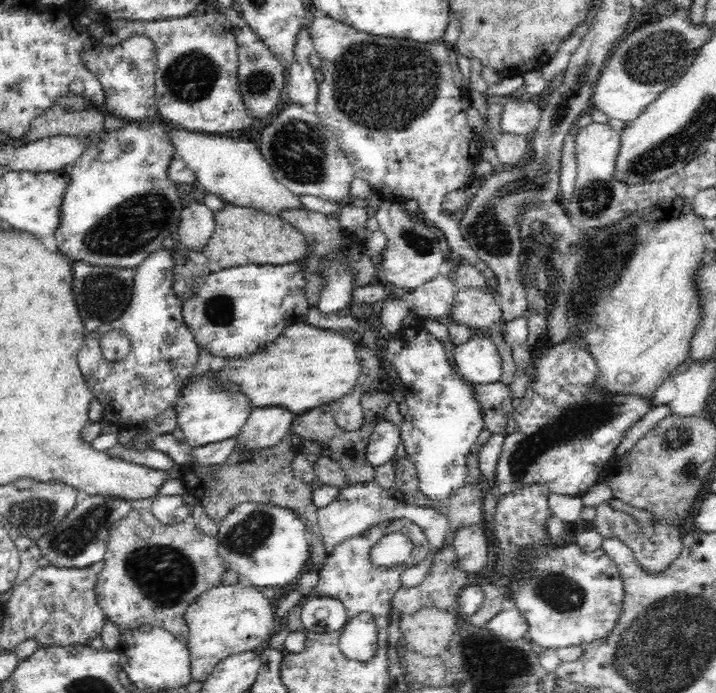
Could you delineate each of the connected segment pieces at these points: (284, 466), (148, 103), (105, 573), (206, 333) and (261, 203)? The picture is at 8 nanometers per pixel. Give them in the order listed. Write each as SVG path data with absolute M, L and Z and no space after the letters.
M287 436L272 448L259 452L234 453L222 464L202 466L192 460L190 464L182 465L180 479L188 484L187 493L200 500L206 516L219 523L237 504L252 501L292 509L303 520L307 532L318 534L321 530L317 521L319 508L312 498L314 485L305 483L292 474L291 464L298 453Z
M136 35L120 44L103 45L88 37L81 49L81 62L100 81L105 92L104 110L122 120L148 120L160 118L156 99L156 43L149 36Z
M131 508L125 517L109 527L106 543L95 586L97 604L103 608L107 619L118 625L121 633L134 625L160 625L176 638L185 639L189 633L185 623L185 608L202 592L222 585L222 574L229 570L230 565L219 553L216 537L200 531L192 515L181 523L162 524L152 511Z
M298 263L274 265L244 265L223 268L210 272L202 288L183 301L183 318L198 346L208 350L212 356L244 356L263 349L277 336L298 320L298 314L308 307L304 266Z
M173 128L175 158L183 160L194 172L196 183L205 192L219 196L224 205L262 209L279 216L284 210L302 208L298 195L288 191L276 178L258 145L250 140L228 138L228 134L194 132Z

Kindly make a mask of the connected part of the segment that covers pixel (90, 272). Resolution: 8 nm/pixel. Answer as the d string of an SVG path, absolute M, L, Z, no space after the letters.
M72 261L74 264L75 299L78 304L80 317L86 327L86 332L94 330L120 318L129 306L129 299L133 291L133 276L135 269L109 266L92 266L82 261Z

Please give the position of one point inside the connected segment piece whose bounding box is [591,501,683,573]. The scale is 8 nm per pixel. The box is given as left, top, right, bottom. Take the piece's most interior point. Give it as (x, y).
(655, 547)

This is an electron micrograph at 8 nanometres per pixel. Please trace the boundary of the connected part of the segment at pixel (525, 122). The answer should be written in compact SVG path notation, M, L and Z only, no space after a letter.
M486 96L486 104L490 103L504 105L500 120L501 132L530 136L537 129L541 111L534 101L514 100L509 96Z

